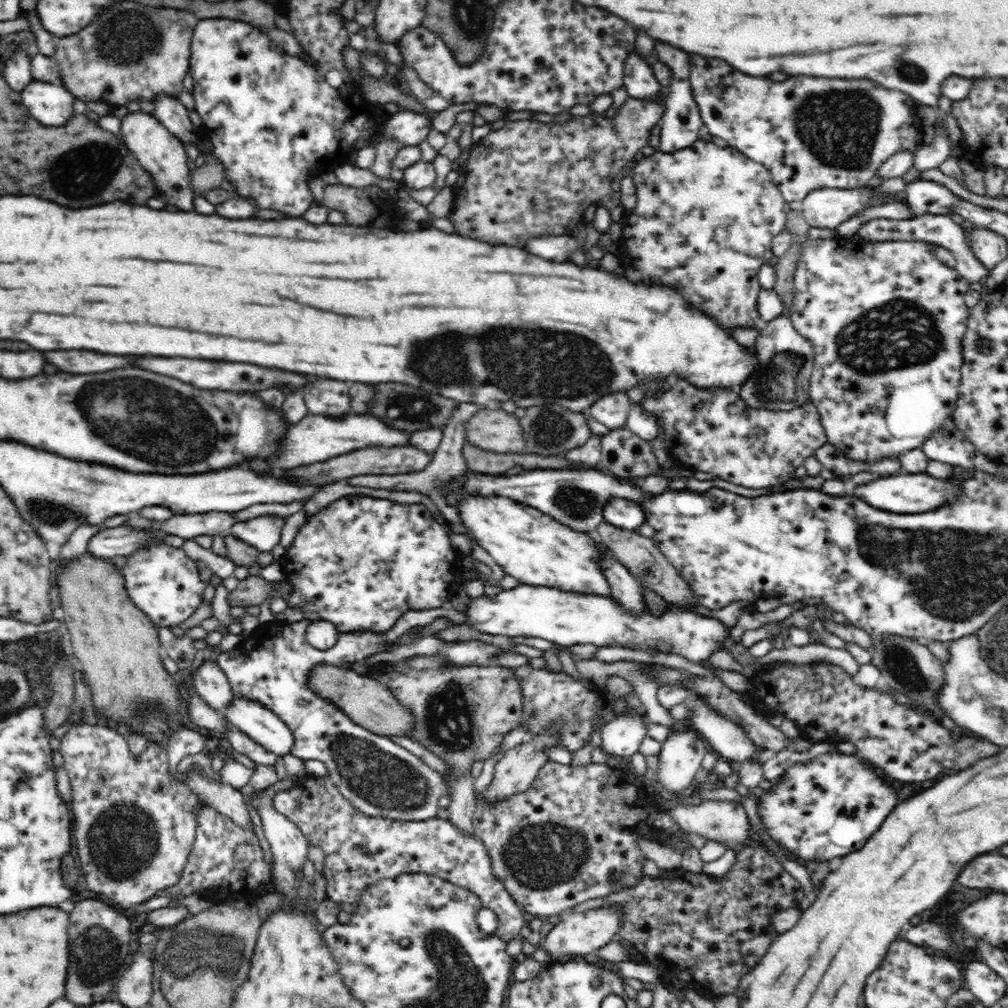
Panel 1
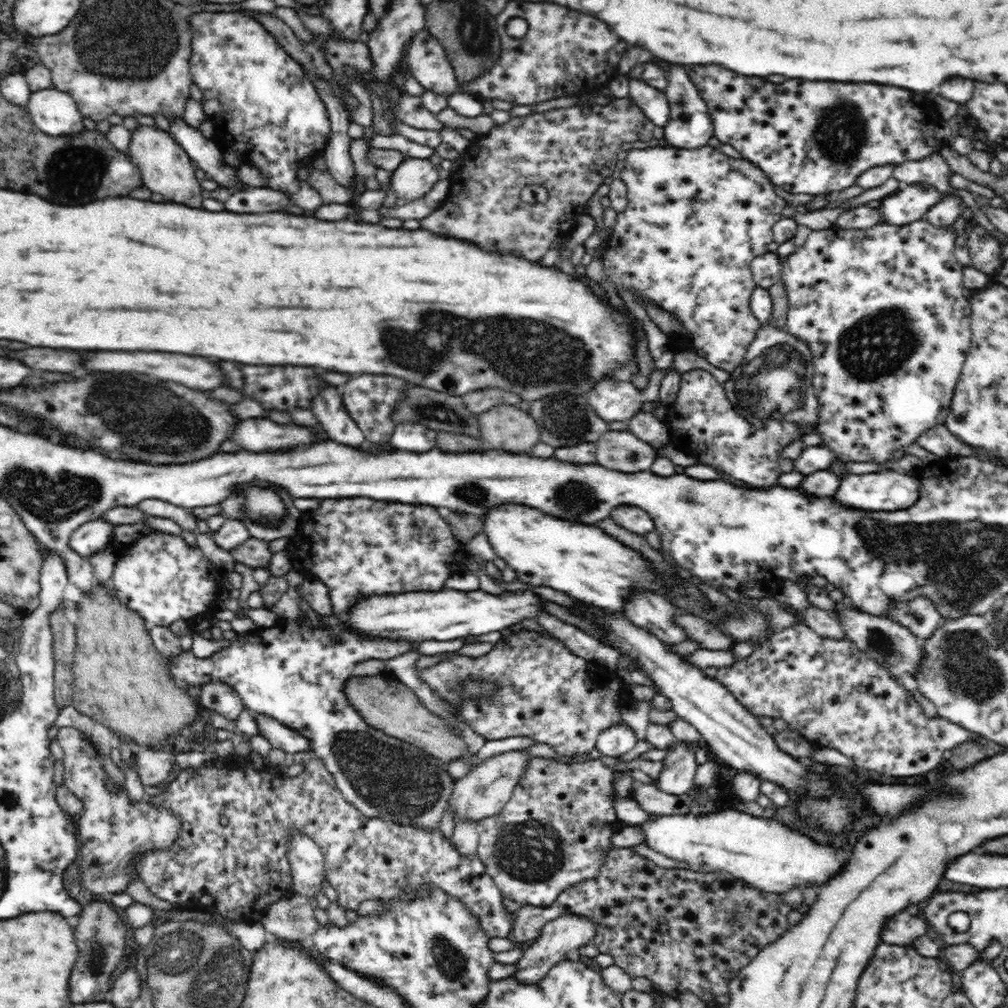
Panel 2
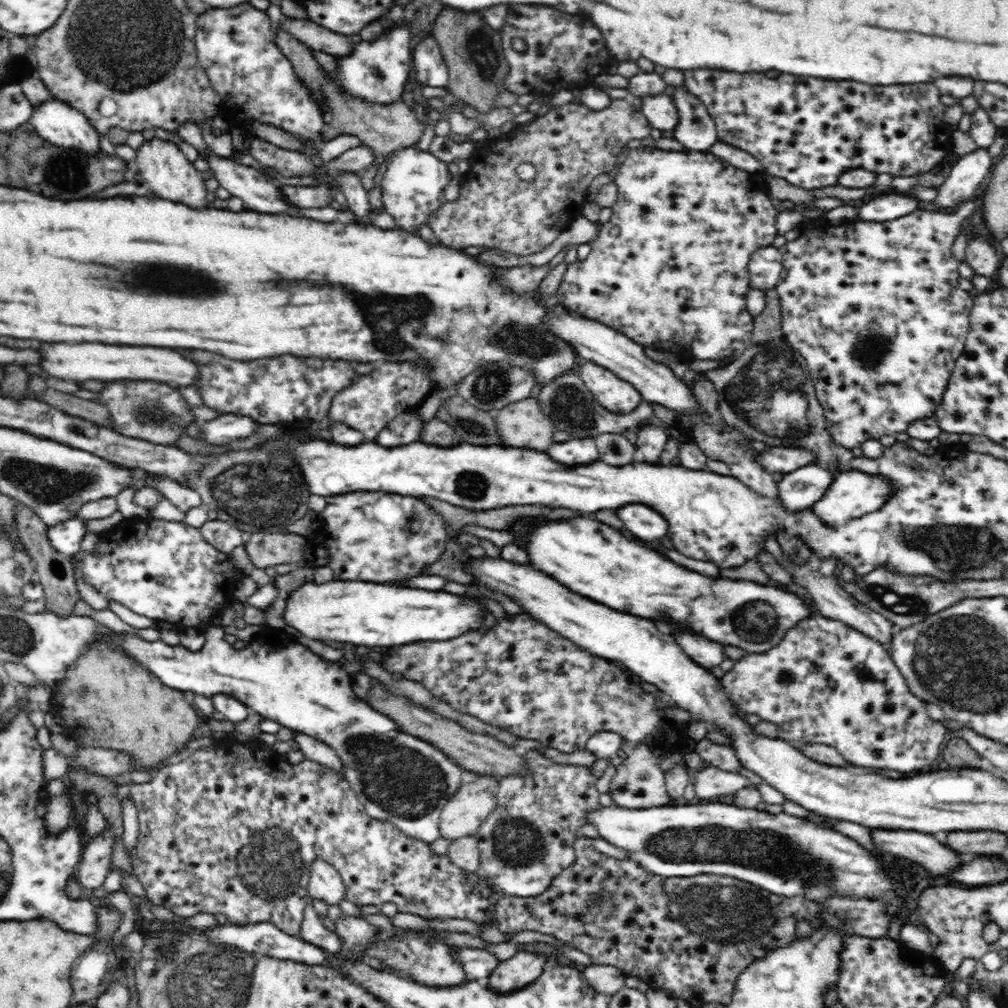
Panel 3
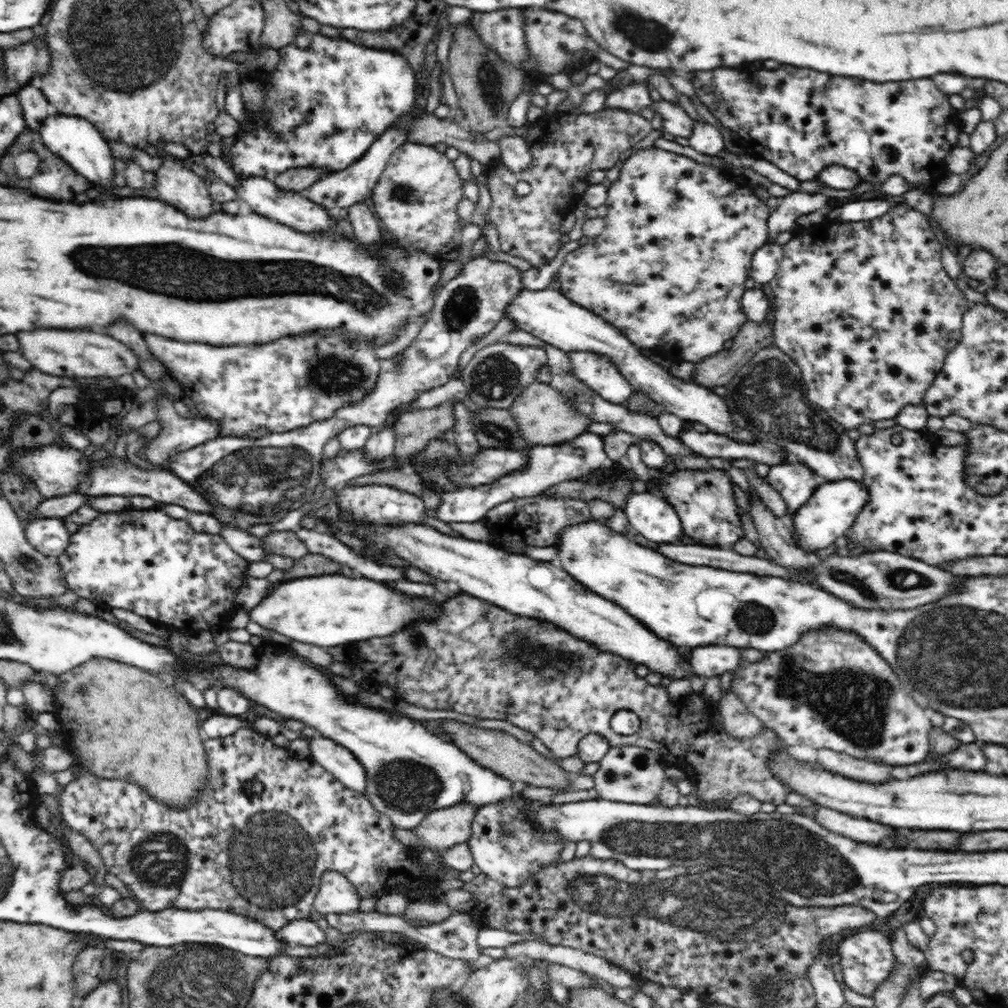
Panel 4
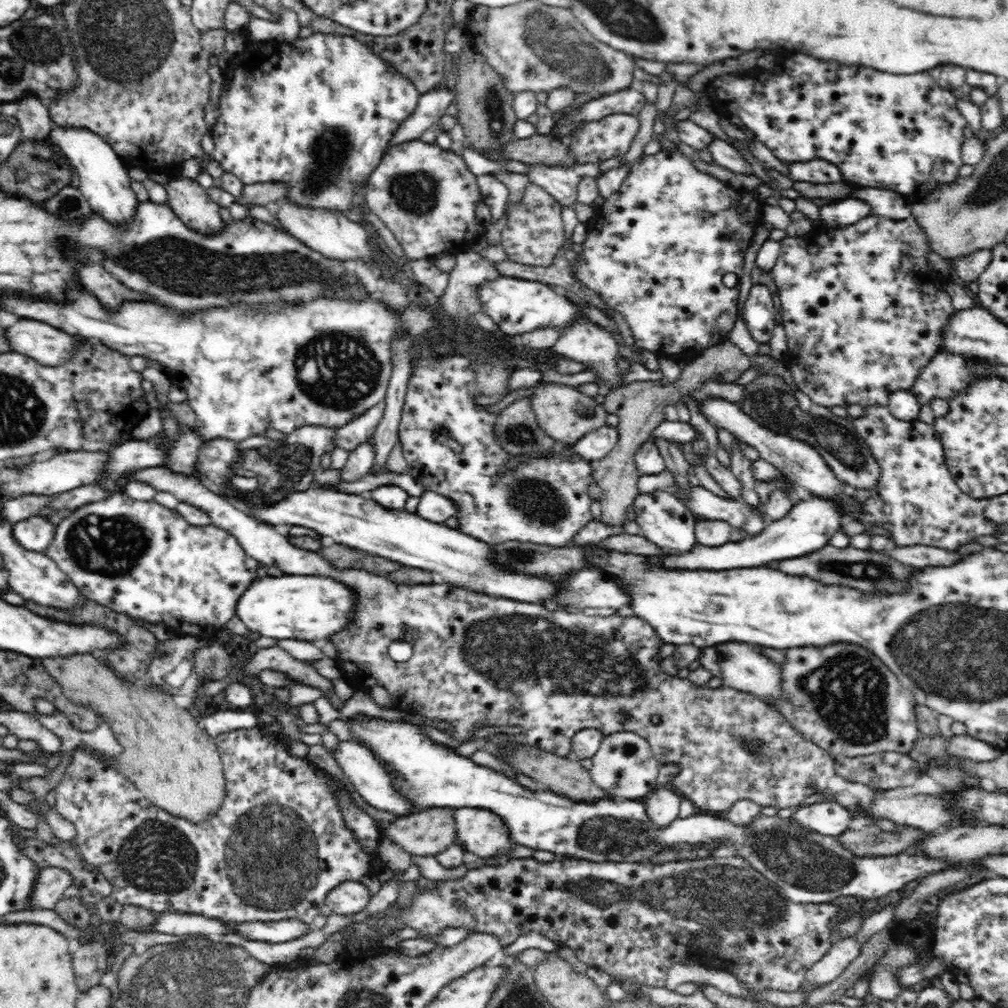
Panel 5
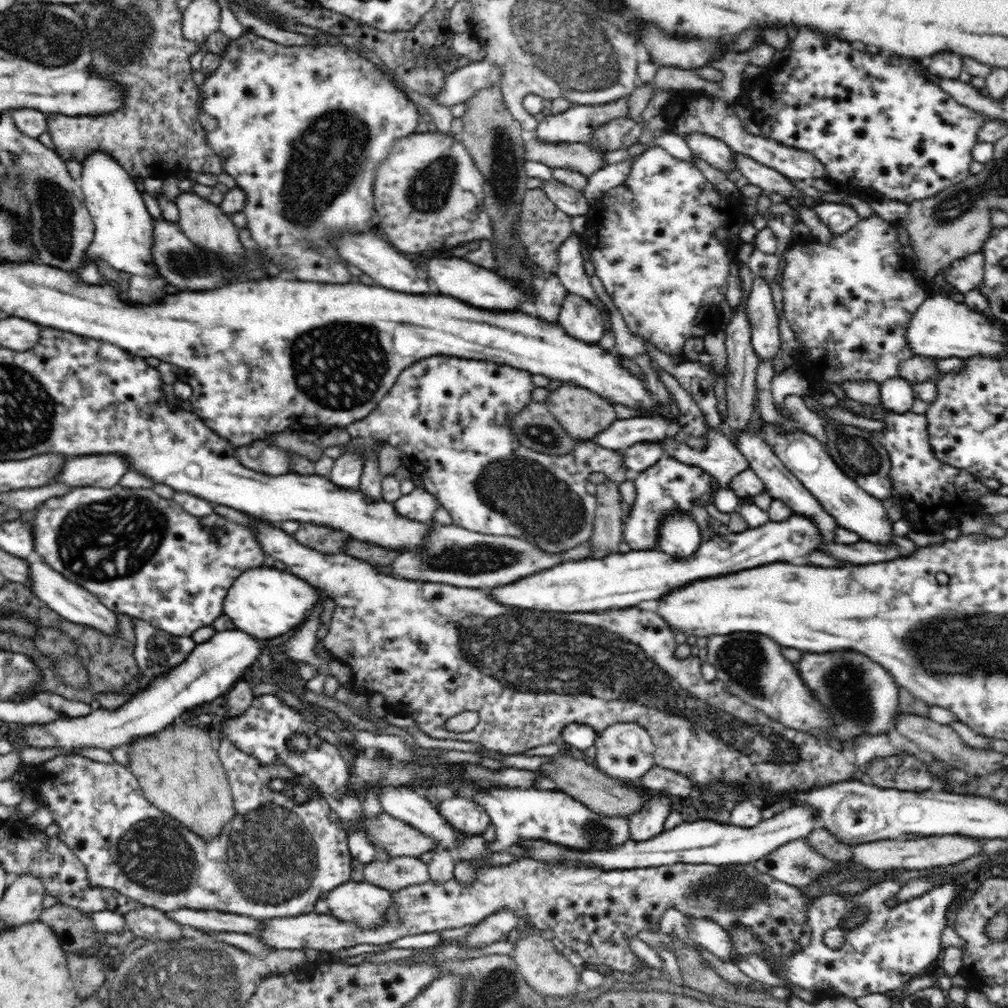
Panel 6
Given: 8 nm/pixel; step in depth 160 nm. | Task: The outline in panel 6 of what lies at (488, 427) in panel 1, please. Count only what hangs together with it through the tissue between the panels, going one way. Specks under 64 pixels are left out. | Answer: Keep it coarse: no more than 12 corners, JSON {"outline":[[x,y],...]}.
{"outline":[[562,384],[545,405],[572,437],[586,441],[615,420],[610,402]]}

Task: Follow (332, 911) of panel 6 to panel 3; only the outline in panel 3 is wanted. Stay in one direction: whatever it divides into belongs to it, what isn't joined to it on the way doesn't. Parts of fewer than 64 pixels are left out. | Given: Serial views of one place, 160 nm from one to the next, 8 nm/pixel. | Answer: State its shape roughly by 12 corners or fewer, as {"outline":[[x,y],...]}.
{"outline":[[324,859],[309,868],[308,892],[328,905],[346,899],[338,871]]}

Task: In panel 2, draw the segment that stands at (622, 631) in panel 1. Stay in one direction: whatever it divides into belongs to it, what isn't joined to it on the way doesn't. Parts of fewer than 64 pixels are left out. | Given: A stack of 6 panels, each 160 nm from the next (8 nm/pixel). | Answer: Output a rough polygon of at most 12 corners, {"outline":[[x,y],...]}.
{"outline":[[528,590],[362,598],[344,624],[384,639],[456,640],[542,614]]}

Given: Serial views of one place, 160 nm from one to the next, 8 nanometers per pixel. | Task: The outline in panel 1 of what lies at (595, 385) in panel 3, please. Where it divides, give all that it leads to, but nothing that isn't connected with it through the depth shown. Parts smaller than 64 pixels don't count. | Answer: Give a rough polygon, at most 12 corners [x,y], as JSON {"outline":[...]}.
{"outline":[[626,392],[596,400],[587,413],[610,431],[626,429]]}

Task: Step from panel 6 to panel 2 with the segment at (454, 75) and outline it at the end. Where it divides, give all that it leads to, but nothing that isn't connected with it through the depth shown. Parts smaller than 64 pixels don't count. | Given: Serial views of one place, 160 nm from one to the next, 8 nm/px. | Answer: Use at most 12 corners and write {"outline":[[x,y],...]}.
{"outline":[[273,188],[233,191],[228,212],[280,211],[291,200]]}

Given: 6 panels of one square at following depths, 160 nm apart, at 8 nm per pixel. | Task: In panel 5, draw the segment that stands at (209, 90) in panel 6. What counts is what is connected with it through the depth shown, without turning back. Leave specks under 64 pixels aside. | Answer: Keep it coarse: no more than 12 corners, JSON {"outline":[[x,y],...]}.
{"outline":[[350,36],[230,59],[211,156],[346,214],[422,95]]}

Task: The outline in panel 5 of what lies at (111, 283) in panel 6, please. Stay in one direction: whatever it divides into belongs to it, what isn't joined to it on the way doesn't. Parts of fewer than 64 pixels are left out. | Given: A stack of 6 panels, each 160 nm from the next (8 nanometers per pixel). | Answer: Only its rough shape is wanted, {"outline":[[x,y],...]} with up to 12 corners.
{"outline":[[54,126],[94,213],[133,219],[128,168],[100,135]]}

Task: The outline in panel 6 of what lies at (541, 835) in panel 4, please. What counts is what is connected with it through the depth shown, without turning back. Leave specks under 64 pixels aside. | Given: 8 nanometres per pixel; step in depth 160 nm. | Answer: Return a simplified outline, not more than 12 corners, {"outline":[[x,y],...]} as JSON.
{"outline":[[452,796],[437,811],[467,836],[480,836],[490,815],[473,800]]}

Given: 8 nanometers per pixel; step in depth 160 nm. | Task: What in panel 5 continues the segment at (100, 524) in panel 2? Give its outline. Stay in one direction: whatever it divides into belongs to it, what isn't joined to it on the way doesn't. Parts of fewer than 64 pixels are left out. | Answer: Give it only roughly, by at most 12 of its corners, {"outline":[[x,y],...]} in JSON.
{"outline":[[44,514],[16,522],[21,547],[46,553],[54,526]]}

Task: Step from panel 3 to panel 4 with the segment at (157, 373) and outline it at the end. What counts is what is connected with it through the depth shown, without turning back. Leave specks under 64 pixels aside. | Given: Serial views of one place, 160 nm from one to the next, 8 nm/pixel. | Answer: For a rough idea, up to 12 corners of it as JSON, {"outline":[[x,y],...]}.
{"outline":[[20,332],[42,372],[113,380],[140,370],[122,342],[96,332]]}

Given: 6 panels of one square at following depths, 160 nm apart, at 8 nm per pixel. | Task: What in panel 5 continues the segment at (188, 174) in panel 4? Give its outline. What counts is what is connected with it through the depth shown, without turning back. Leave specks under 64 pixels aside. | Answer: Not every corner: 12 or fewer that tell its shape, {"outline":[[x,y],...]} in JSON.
{"outline":[[173,177],[167,204],[186,226],[206,236],[226,224],[221,206],[196,179]]}

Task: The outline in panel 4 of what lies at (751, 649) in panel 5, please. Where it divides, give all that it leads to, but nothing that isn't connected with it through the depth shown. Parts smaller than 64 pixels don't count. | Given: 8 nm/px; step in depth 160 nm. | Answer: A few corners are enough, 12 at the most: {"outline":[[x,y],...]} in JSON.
{"outline":[[740,648],[691,649],[689,662],[701,678],[735,673],[744,666]]}

